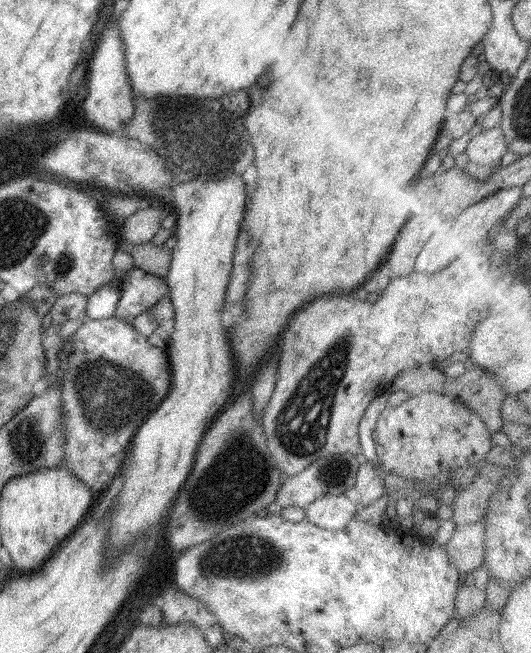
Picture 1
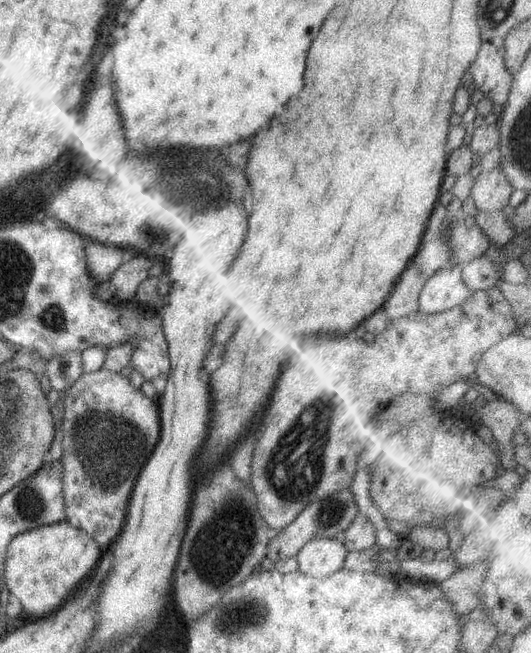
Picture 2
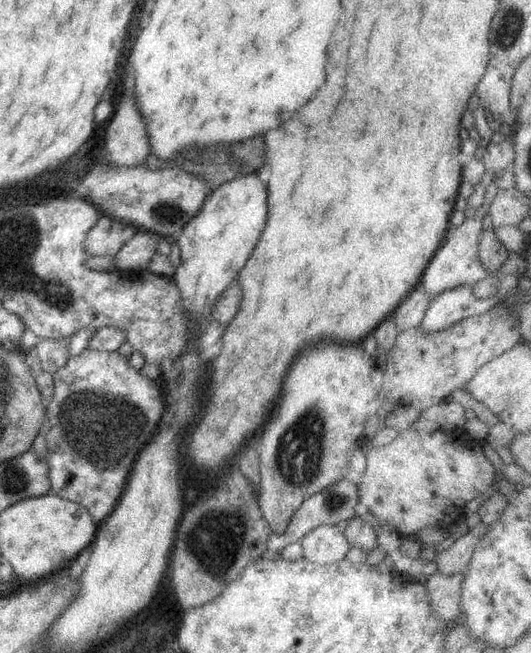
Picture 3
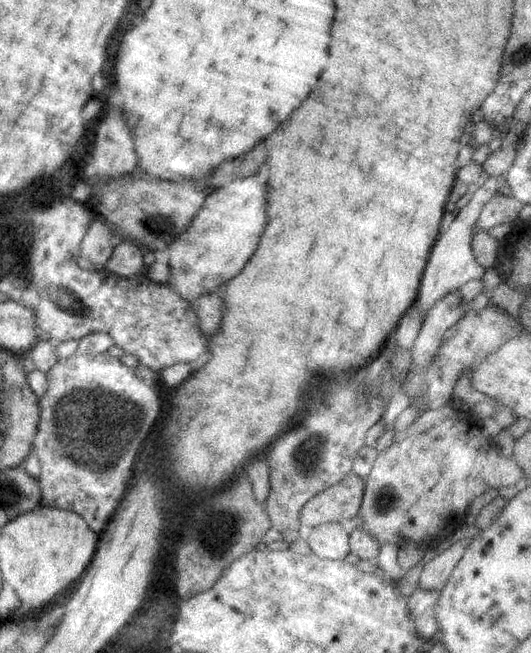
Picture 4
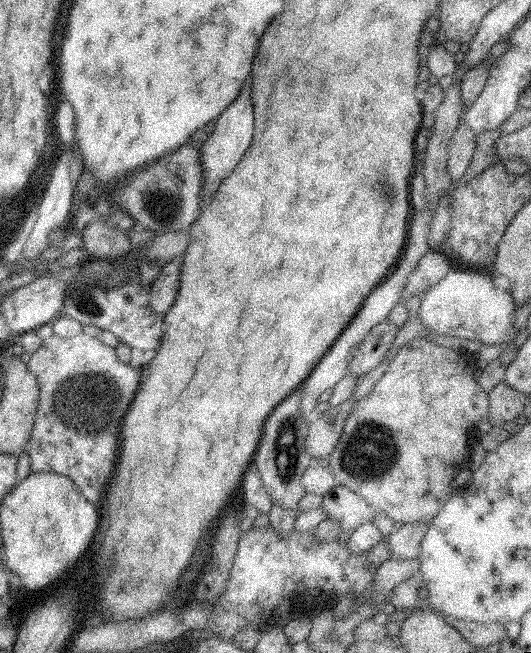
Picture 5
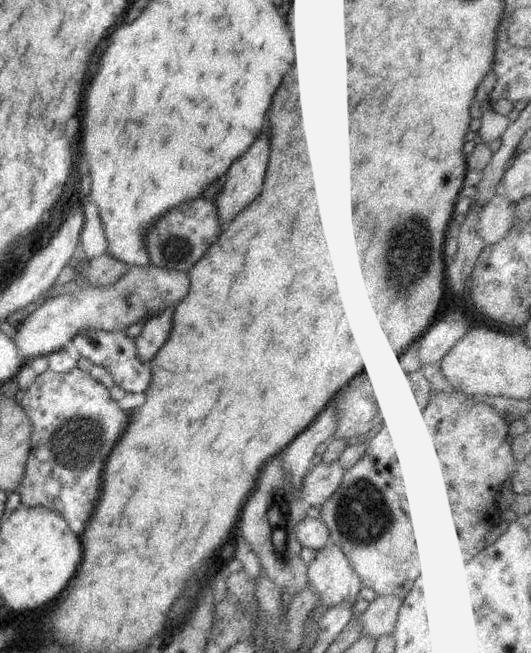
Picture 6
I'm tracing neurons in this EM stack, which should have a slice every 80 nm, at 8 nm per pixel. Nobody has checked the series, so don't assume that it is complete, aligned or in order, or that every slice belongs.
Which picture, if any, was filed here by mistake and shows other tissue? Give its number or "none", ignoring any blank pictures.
none

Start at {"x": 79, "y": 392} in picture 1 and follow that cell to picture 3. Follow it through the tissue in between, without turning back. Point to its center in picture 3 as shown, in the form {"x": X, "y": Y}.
{"x": 103, "y": 413}

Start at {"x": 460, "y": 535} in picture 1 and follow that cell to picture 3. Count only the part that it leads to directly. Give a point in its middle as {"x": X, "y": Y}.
{"x": 444, "y": 591}

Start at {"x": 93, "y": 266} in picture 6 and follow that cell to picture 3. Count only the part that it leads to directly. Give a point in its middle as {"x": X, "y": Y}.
{"x": 134, "y": 258}

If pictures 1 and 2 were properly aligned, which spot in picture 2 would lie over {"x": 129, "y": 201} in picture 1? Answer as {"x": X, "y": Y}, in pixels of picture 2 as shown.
{"x": 122, "y": 244}

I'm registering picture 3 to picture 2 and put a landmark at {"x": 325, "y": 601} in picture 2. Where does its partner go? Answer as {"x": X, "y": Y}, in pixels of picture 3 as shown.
{"x": 328, "y": 590}

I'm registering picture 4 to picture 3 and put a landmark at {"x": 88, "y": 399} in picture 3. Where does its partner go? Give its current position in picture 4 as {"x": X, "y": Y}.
{"x": 83, "y": 396}

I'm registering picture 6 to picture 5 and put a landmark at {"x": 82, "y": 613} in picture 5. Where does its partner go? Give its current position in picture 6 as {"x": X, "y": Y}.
{"x": 64, "y": 636}

